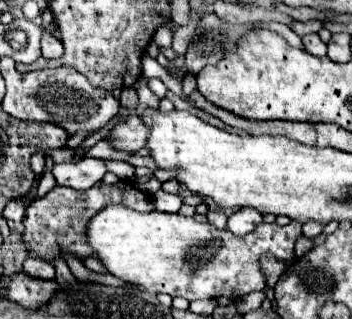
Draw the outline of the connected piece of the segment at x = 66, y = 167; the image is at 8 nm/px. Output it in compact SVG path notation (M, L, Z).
M85 157L79 163L59 163L53 167L53 177L57 185L71 189L89 189L99 183L105 175L105 161Z

